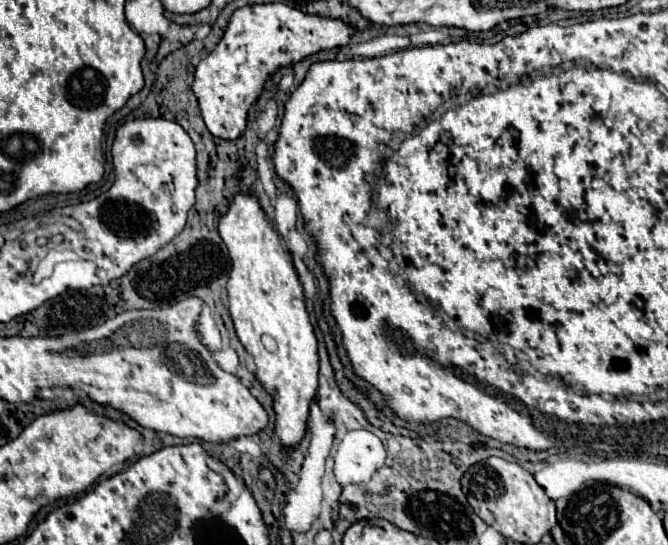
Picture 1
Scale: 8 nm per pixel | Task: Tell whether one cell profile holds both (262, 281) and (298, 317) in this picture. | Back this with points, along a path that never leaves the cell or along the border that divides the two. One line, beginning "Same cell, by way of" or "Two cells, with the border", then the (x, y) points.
Same cell, by way of (295, 312)

